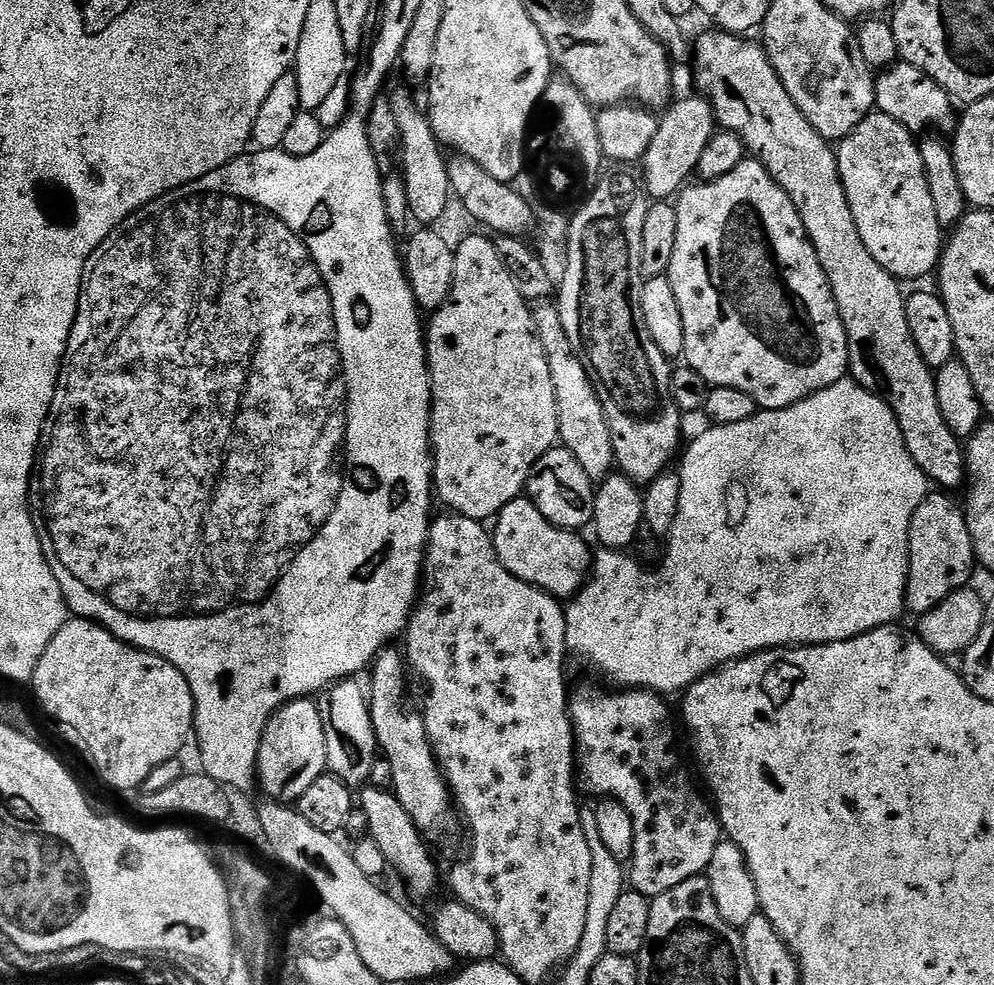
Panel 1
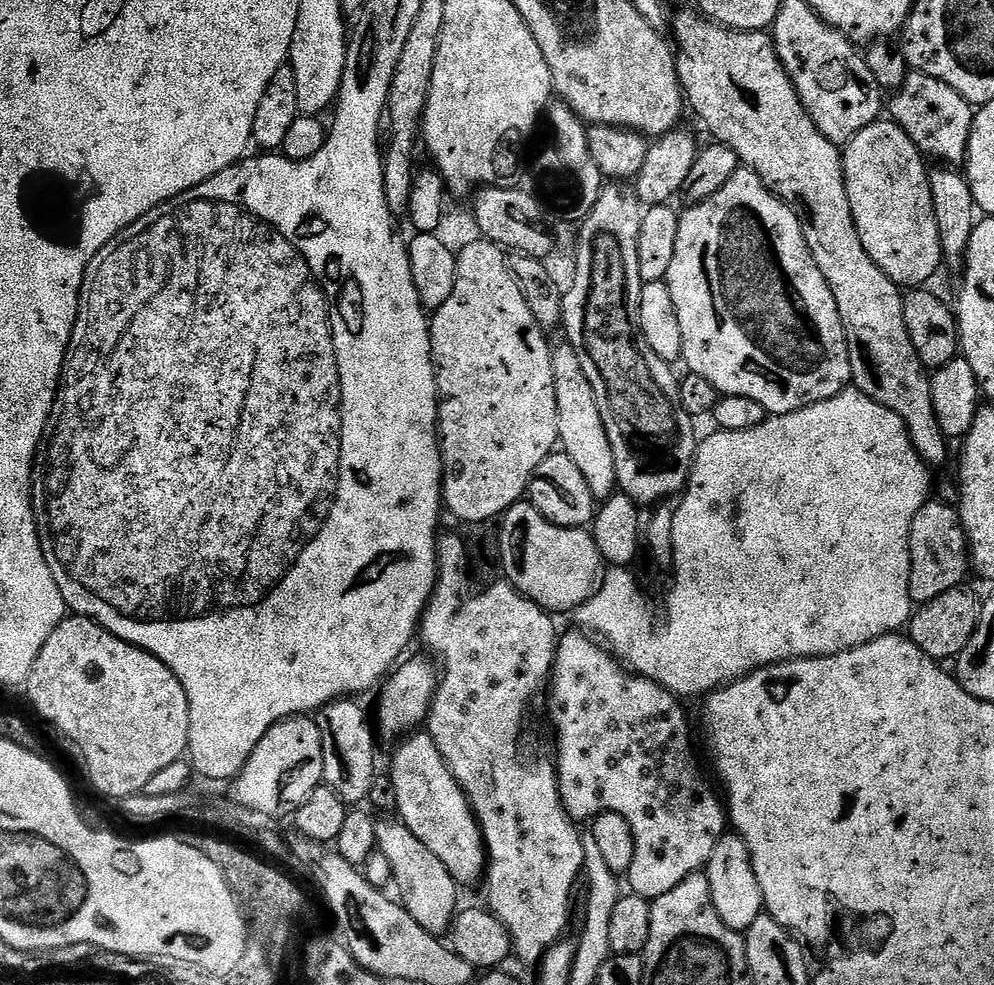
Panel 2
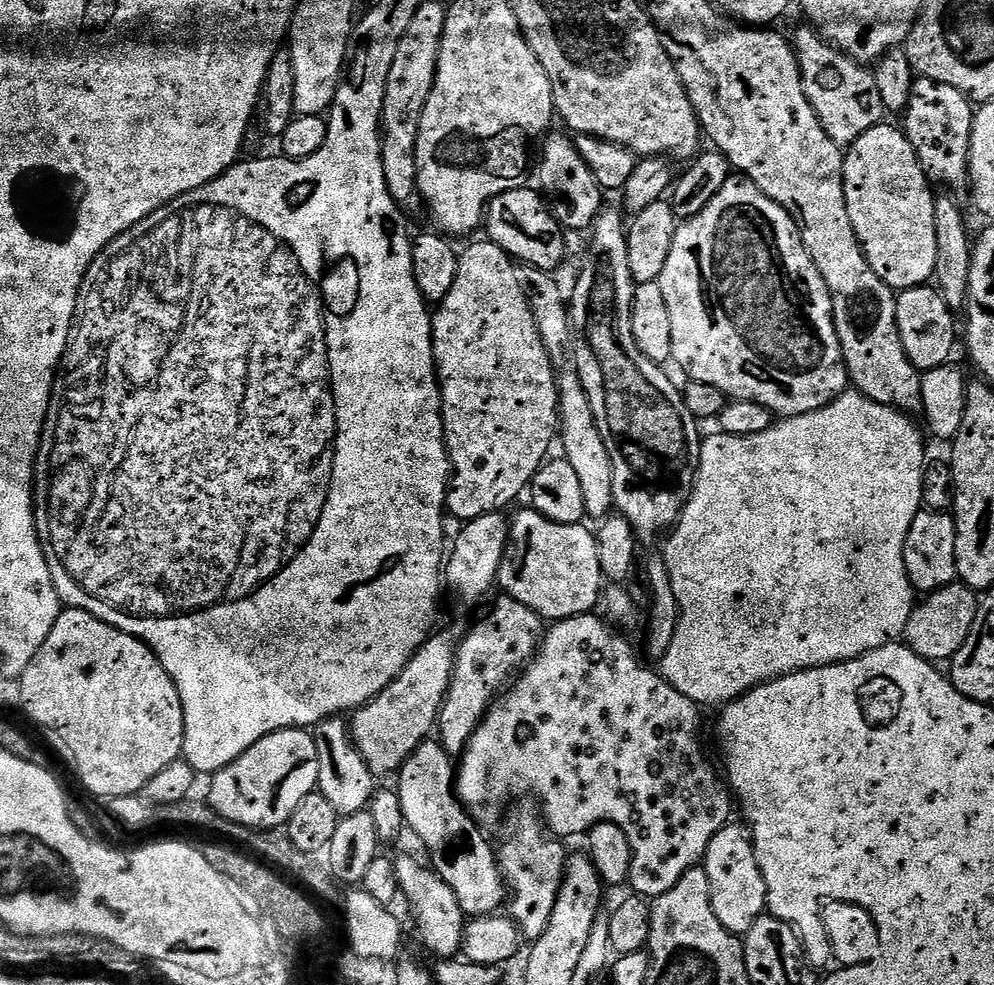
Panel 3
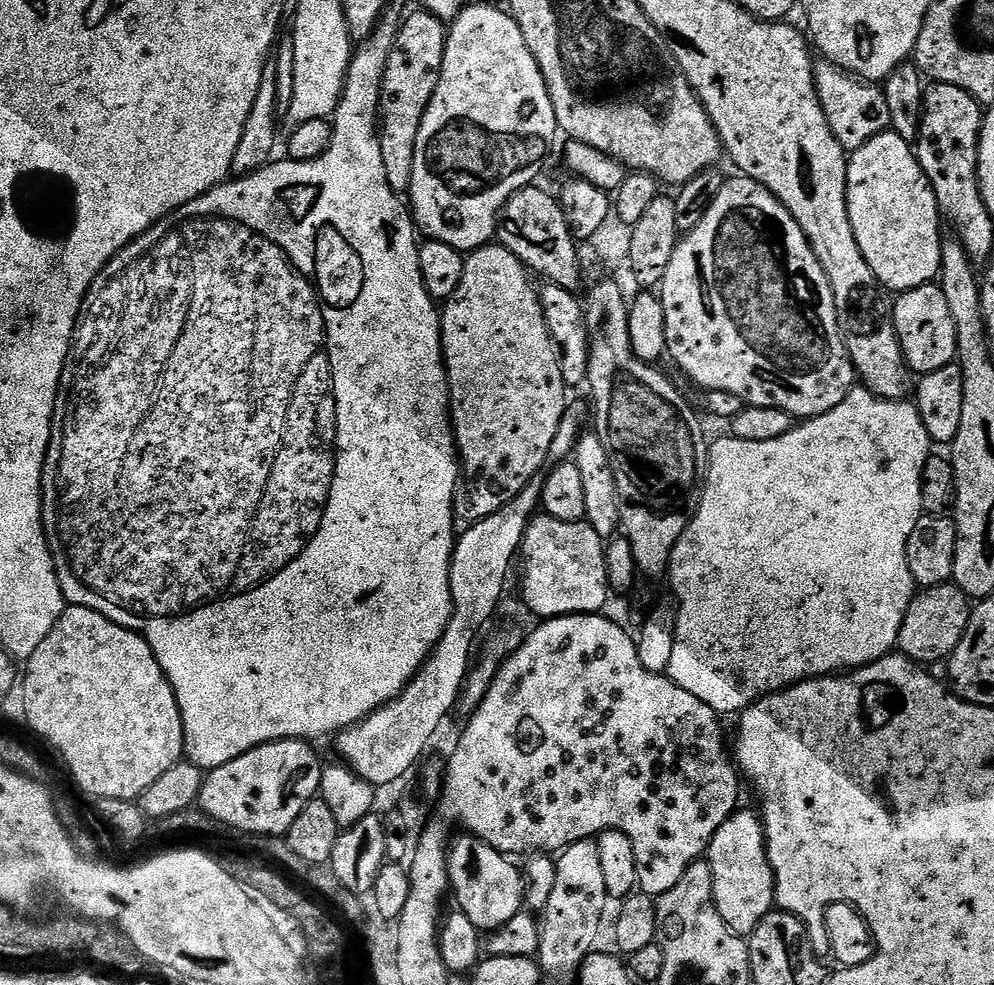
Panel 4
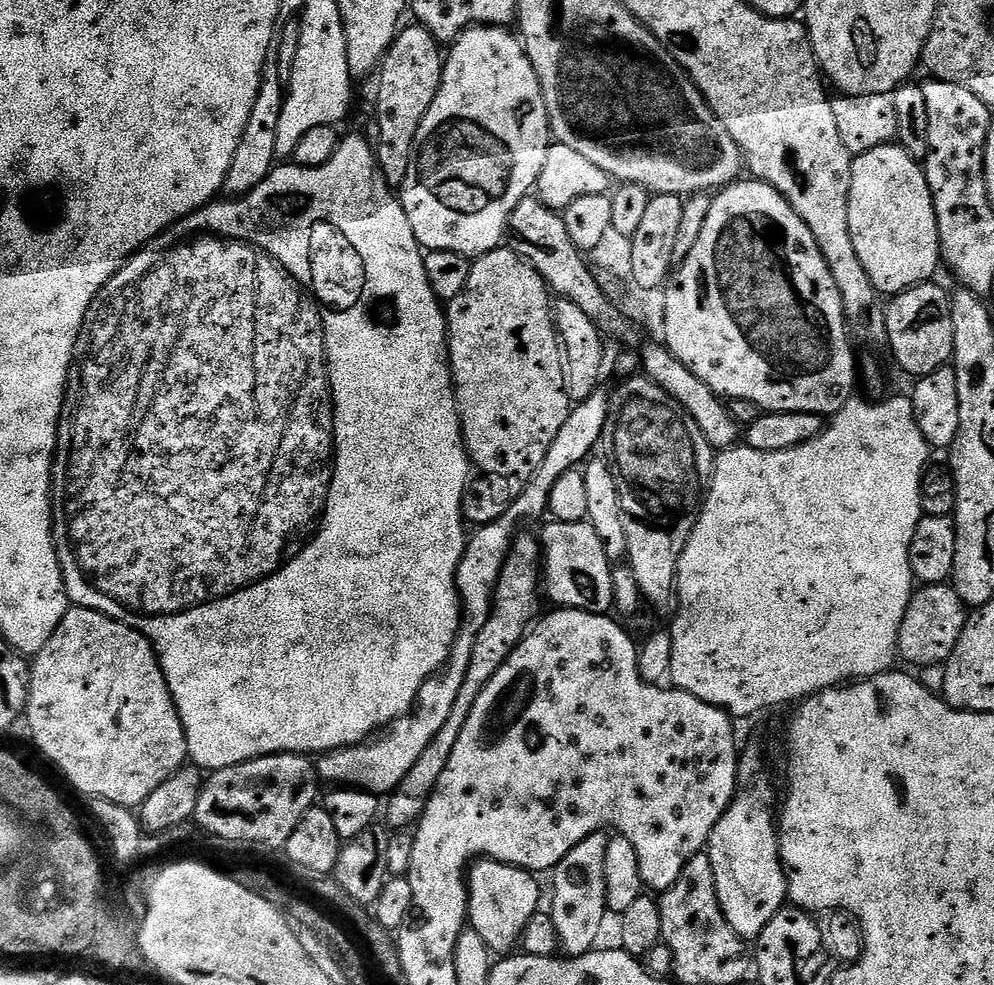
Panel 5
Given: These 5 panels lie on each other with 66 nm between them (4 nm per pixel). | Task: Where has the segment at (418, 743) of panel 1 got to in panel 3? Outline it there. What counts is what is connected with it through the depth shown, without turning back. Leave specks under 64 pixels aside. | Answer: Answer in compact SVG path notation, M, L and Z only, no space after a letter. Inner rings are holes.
M429 738L422 741L418 750L406 758L406 762L400 767L398 779L398 793L400 795L402 814L409 833L416 832L416 836L428 847L432 855L431 867L435 868L437 874L454 890L458 898L458 906L462 906L465 917L491 916L499 913L500 908L506 904L506 881L500 873L500 862L497 849L494 844L484 837L485 829L473 820L467 808L460 802L456 795L456 773L457 765L454 763L453 753L447 752L439 739Z

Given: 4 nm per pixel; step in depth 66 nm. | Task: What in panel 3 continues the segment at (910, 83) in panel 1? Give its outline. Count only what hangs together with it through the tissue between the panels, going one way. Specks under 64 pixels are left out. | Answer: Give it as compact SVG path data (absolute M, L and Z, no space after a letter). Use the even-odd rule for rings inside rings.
M918 78L912 87L910 102L902 113L902 131L910 146L914 146L918 162L933 185L960 194L970 184L968 163L972 145L972 117L974 105L954 86Z

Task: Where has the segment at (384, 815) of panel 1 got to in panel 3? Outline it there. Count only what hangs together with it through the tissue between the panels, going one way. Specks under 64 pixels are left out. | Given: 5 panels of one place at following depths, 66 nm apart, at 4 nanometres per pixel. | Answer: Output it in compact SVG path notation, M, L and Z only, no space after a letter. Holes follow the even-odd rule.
M412 856L395 857L396 873L400 882L400 896L408 899L412 912L416 915L416 926L424 944L436 955L436 958L456 958L464 947L464 926L466 917L458 898L450 886L439 876L435 868L415 860Z

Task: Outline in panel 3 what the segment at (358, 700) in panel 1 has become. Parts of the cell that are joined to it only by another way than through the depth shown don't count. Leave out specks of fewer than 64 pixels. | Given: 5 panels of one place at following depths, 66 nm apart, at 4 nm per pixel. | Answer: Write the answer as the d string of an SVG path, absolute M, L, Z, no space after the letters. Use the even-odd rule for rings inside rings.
M340 716L324 720L317 725L314 735L319 756L319 792L329 799L330 806L341 818L365 811L371 805L378 782L353 743L347 721Z

